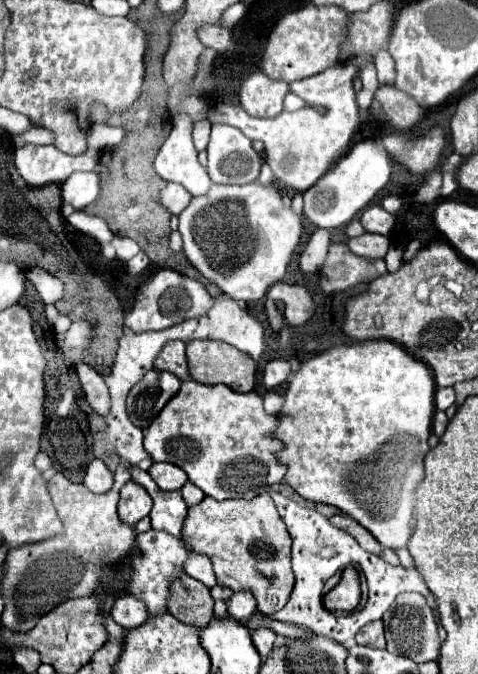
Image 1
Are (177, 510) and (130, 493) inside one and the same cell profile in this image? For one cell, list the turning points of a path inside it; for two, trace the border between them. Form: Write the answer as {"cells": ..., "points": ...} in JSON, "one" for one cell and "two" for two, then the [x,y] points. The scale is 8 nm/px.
{"cells":"two","points":[[132,480],[137,482],[138,485],[144,486],[144,489],[151,495],[153,507],[150,515]]}

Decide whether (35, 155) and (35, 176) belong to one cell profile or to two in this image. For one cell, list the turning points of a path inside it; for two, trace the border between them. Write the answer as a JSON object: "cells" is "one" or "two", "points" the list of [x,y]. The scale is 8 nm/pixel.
{"cells":"one","points":[[35,166]]}

